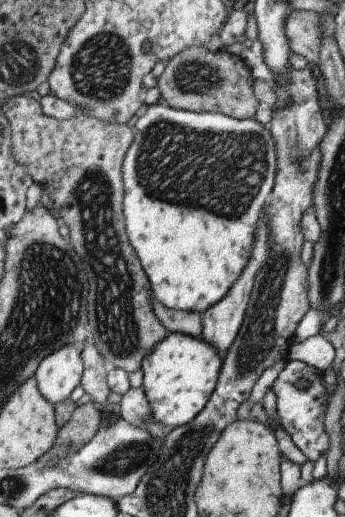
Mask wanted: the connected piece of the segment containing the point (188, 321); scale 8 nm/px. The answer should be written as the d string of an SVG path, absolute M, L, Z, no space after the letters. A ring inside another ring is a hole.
M150 292L150 305L155 318L164 326L167 333L178 332L184 336L201 338L201 316L198 313L168 310L156 302L152 292Z

